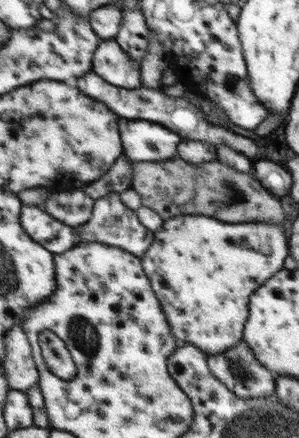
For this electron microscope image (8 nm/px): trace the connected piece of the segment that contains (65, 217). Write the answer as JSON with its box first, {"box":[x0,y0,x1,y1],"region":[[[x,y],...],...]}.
{"box":[42,188,94,228],"region":[[[72,188],[51,193],[42,208],[54,219],[76,228],[90,219],[94,201],[83,189]]]}

